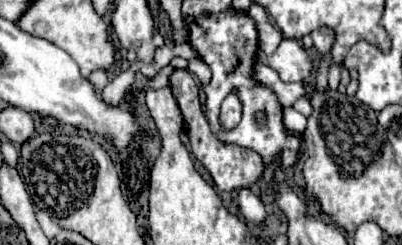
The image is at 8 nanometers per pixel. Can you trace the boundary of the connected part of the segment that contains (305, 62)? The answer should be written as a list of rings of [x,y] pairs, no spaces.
[[[283,38],[279,48],[271,56],[265,56],[259,50],[257,62],[277,70],[283,82],[305,82],[313,72],[313,60],[309,58],[301,42],[293,38]]]

